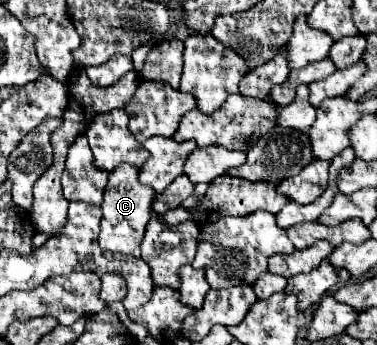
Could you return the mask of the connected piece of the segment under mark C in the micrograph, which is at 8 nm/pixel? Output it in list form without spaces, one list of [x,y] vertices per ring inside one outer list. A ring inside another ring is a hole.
[[[121,164],[113,172],[109,172],[109,182],[105,188],[105,200],[101,204],[103,218],[101,218],[99,246],[103,250],[139,256],[141,238],[145,236],[145,226],[151,218],[151,202],[155,198],[155,190],[149,186],[143,186],[137,180],[137,174],[139,172],[127,164]]]

